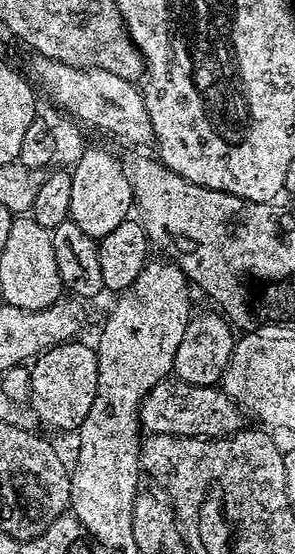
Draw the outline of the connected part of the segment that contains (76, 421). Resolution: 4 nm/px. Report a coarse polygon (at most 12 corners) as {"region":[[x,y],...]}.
{"region":[[79,342],[29,365],[29,407],[50,428],[82,427],[98,353]]}

